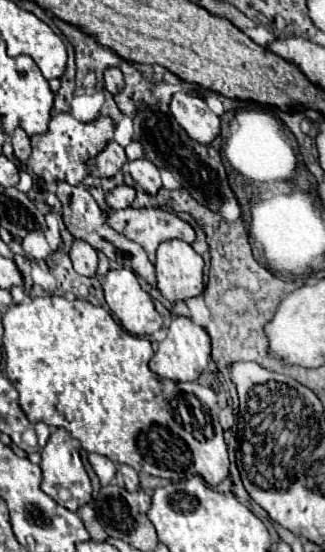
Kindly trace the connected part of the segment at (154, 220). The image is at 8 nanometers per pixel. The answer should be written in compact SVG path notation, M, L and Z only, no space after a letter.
M130 206L130 208L124 208L124 210L108 210L108 212L104 212L104 220L114 232L118 232L120 236L140 244L146 250L146 254L148 254L148 258L152 263L155 263L156 248L158 248L158 244L162 240L180 238L180 240L184 240L188 244L192 244L196 240L196 232L186 220L182 220L176 214L170 214L170 212L162 210L162 208L132 208Z

